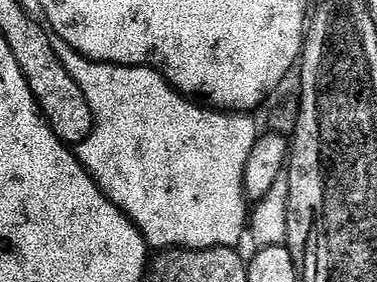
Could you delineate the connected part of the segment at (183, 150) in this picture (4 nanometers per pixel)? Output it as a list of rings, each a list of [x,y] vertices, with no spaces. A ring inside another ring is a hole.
[[[61,39],[55,41],[54,47],[70,78],[74,78],[82,94],[86,94],[92,111],[92,133],[86,142],[75,145],[76,158],[104,192],[105,199],[123,212],[140,232],[149,249],[236,248],[239,240],[245,238],[250,220],[244,194],[244,171],[246,158],[250,158],[258,135],[251,115],[229,114],[201,106],[181,96],[152,68],[97,64]]]

